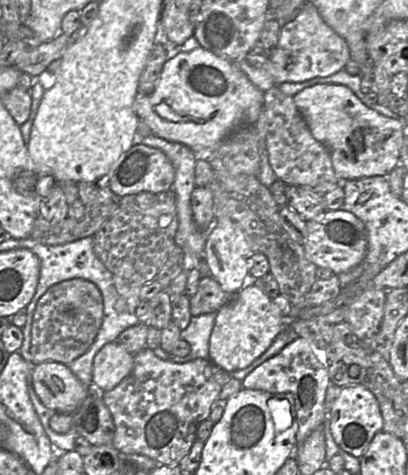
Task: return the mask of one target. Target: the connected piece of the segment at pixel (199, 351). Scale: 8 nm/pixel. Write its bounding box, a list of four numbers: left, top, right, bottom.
[154,313,217,363]

